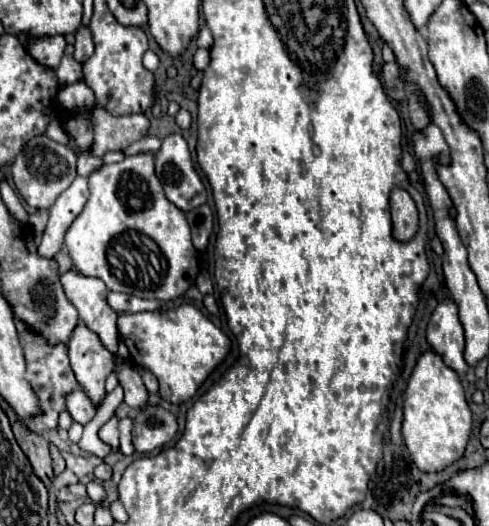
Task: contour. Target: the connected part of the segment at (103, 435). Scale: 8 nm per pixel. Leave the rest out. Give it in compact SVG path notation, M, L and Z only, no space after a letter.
M113 415L103 427L101 427L101 431L99 431L99 439L101 441L105 441L107 445L111 445L111 449L113 451L117 451L119 449L119 431L117 431L117 417Z

